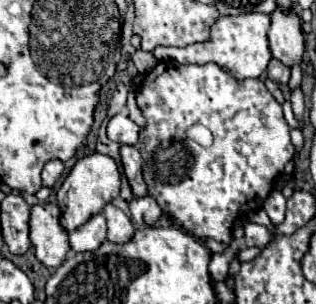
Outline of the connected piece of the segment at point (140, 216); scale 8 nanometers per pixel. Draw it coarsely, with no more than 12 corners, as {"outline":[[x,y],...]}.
{"outline":[[151,195],[133,197],[131,219],[153,225],[161,207]]}

